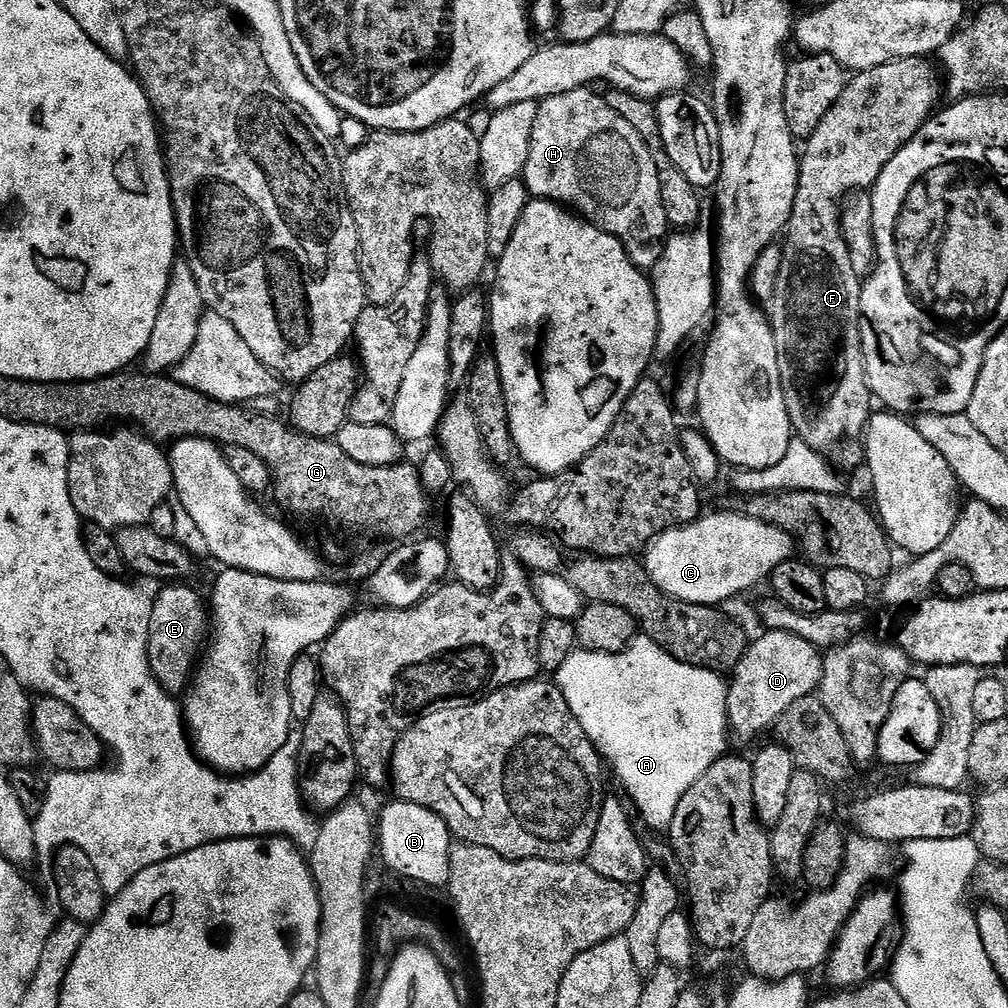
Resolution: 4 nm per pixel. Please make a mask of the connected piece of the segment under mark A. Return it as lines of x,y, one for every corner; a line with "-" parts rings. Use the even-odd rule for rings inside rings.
636,638
627,651
620,653
598,653
583,650
572,652
570,658
566,658
566,662
562,662
560,669
555,672
554,682
560,687
560,692
564,696
564,702
571,719
580,723
582,730
586,730
590,742
596,747
596,751
607,761
611,771
612,768
616,771
616,776
624,783
624,788
628,791
629,798
636,803
636,808
640,811
641,818
652,828
668,829
674,818
674,810
678,810
678,802
682,802
686,790
690,790
690,786
694,786
694,782
698,782
698,778
702,778
702,774
706,774
706,770
710,770
710,766
714,766
714,762
725,755
727,748
724,747
727,746
728,740
730,741
728,684
725,677
710,668
695,668
693,664
675,660
669,652
659,648
652,640

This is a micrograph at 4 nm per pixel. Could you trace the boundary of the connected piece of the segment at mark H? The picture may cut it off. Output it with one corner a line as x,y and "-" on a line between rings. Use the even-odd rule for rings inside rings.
591,87
554,94
539,101
522,179
535,199
551,200
618,238
634,266
650,270
660,260
670,235
670,225
662,208
658,166
654,166
654,158
650,158
650,150
646,150
646,142
642,142
638,130
615,110
610,110
607,99

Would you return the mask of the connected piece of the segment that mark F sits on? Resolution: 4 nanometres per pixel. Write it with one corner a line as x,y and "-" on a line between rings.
915,56
914,58
902,58
901,60
895,60
894,62
886,62
882,66
874,66
874,70
866,70
865,72
855,73
855,75
851,77
852,81
850,81
844,89
839,89
836,100
832,103
832,105
830,105
829,110
825,116
820,117
818,126
814,129
811,129
810,135
812,135
812,137
809,138
808,145
806,145
805,148
803,145
802,155
799,157
800,177
798,178
798,186
796,187
796,193
794,194
794,210
792,211
792,217
788,220
788,227
786,229
786,237
788,236
788,241
783,241
782,244
784,249
784,261
782,262
782,270
776,279
776,289
774,290
774,294
772,295
770,301
770,307
772,307
772,312
770,308
770,323
772,326
772,333
776,339
776,353
778,354
778,370
780,371
780,381
782,382
782,394
786,398
786,410
790,414
790,422
792,423
793,433
795,433
798,439
800,439
802,442
806,442
806,446
810,446
812,449
814,449
818,455
824,457
824,459
827,460
828,463
837,470
843,470
843,468
856,468
859,466
859,464
861,467
862,461
864,460
864,446
862,443
864,439
864,429
868,427
868,419
872,417
872,413
874,411
874,397
872,395
872,391
870,390
870,386
868,385
868,379
866,378
864,351
862,350
862,334
860,333
860,321
862,319
860,314
860,290
862,287
862,278
858,274
854,274
854,265
850,263
850,250
846,250
846,238
842,234
842,226
840,225
840,210
846,197
849,194
857,190
871,189
872,185
878,182
878,178
882,174
882,170
890,162
890,158
894,158
894,154
898,154
898,150
902,150
902,146
906,142
913,140
915,136
920,133
920,127
922,127
922,125
925,124
927,120
931,120
934,113
937,111
938,105
936,105
936,103
939,102
940,96
942,98
942,80
938,75
938,72
938,77
936,77
935,70
932,69
928,63
929,61
927,59

